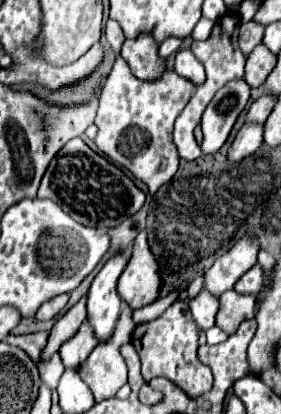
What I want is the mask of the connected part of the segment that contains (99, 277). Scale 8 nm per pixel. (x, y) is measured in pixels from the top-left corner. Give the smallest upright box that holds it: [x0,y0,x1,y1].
[88,254,128,340]

